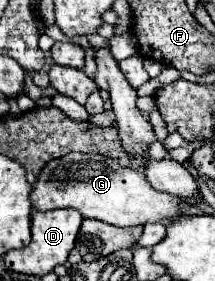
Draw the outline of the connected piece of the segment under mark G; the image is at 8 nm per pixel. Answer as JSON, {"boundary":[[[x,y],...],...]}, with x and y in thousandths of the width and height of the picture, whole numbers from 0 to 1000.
{"boundary":[[[326,541],[288,562],[233,569],[195,612],[177,619],[177,648],[149,662],[140,683],[149,740],[214,754],[251,740],[353,740],[391,776],[437,776],[474,783],[521,804],[633,804],[633,797],[688,797],[688,790],[800,790],[837,769],[828,733],[837,712],[819,698],[791,698],[772,683],[716,676],[688,641],[670,633],[660,612],[614,605],[614,598],[567,598],[549,591],[540,569],[465,555],[465,548],[372,548],[372,541]]]}

